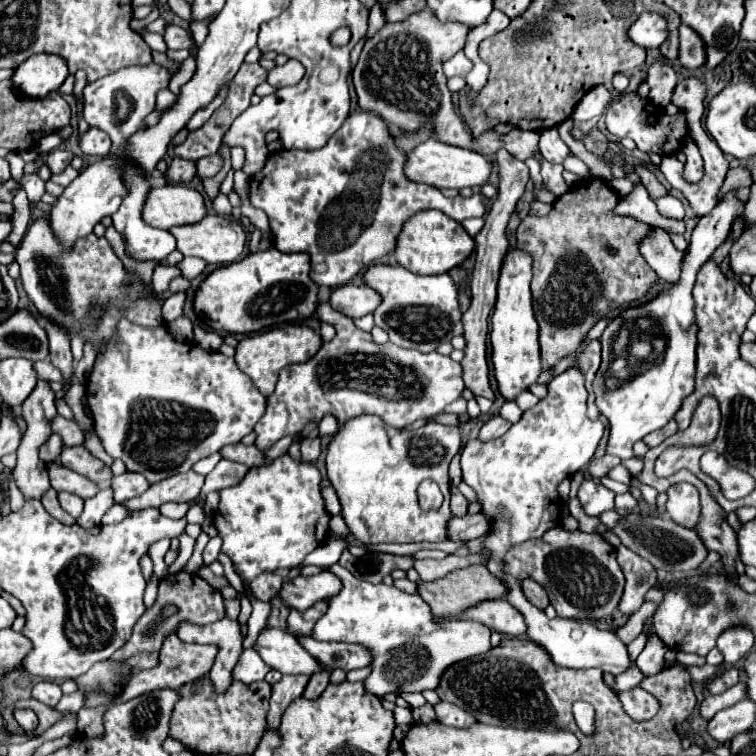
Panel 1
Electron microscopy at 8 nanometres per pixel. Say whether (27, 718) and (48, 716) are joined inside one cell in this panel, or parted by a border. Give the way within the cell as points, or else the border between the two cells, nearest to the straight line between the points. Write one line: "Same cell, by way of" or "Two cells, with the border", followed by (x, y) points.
Two cells, with the border (17, 708), (23, 707), (26, 709), (31, 709), (38, 716), (39, 725), (37, 726), (37, 729), (34, 732), (26, 732)

